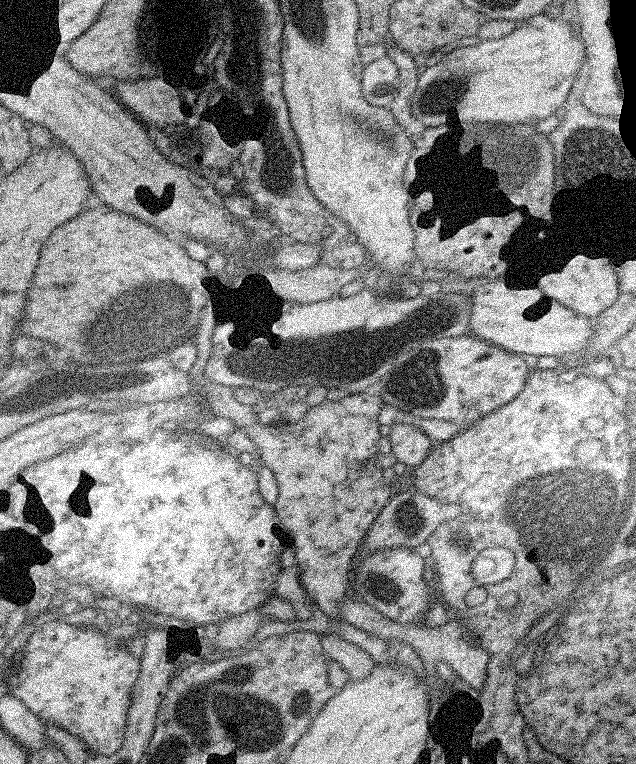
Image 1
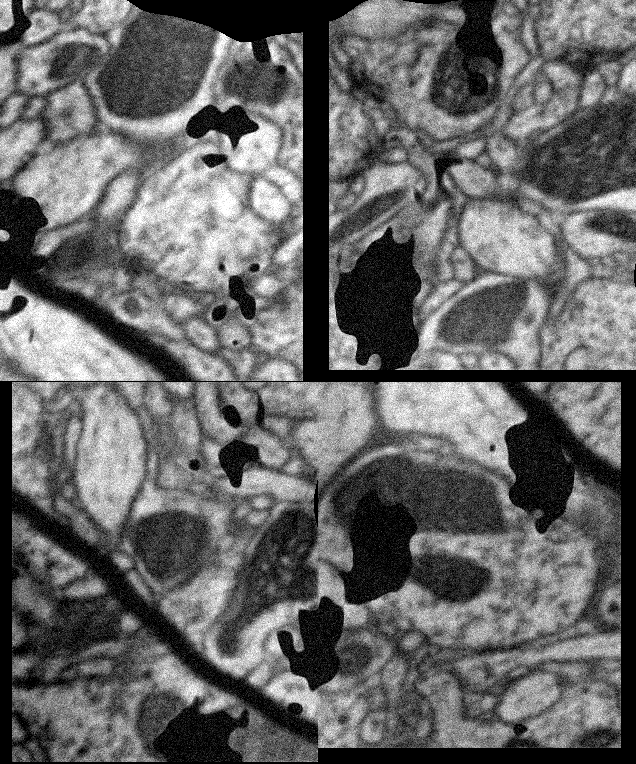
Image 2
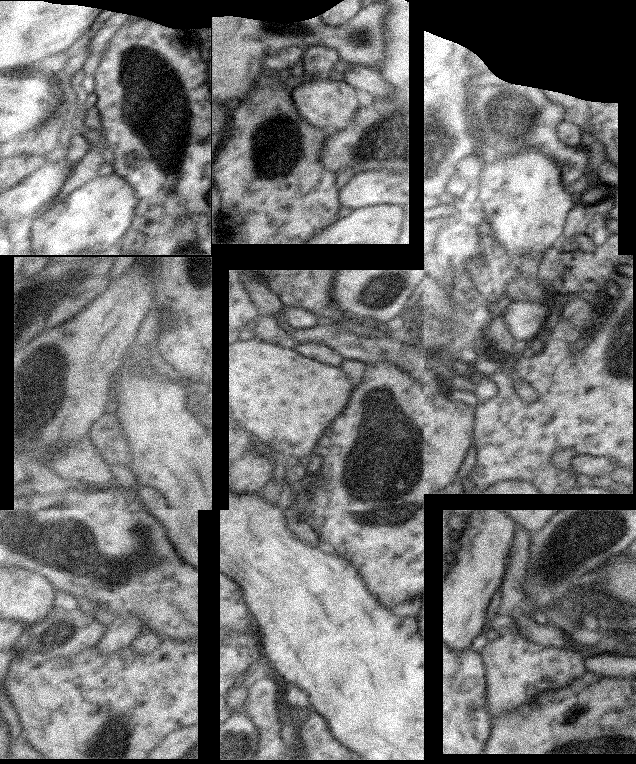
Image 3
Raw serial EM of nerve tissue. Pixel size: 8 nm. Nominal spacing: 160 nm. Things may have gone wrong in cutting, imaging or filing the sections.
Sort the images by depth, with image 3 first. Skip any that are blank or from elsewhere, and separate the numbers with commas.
3, 2, 1

